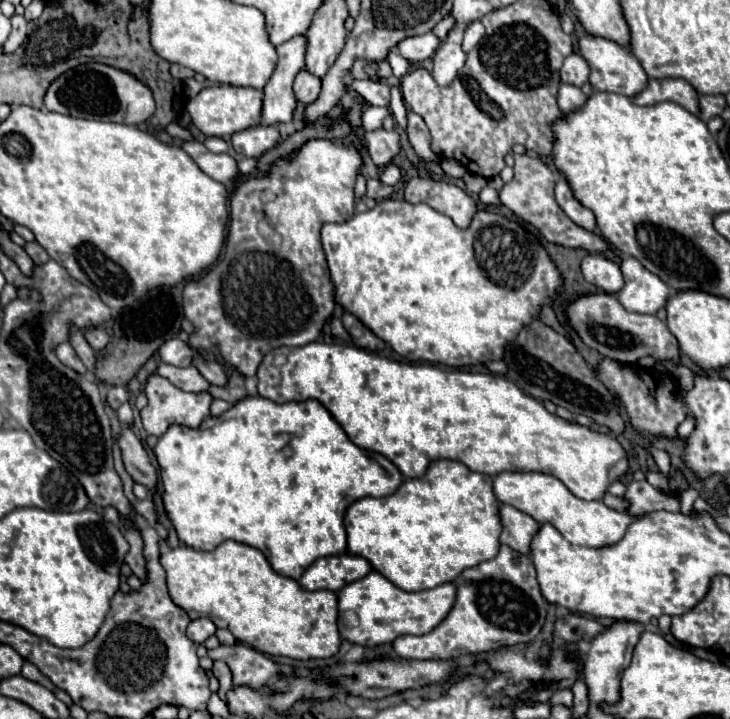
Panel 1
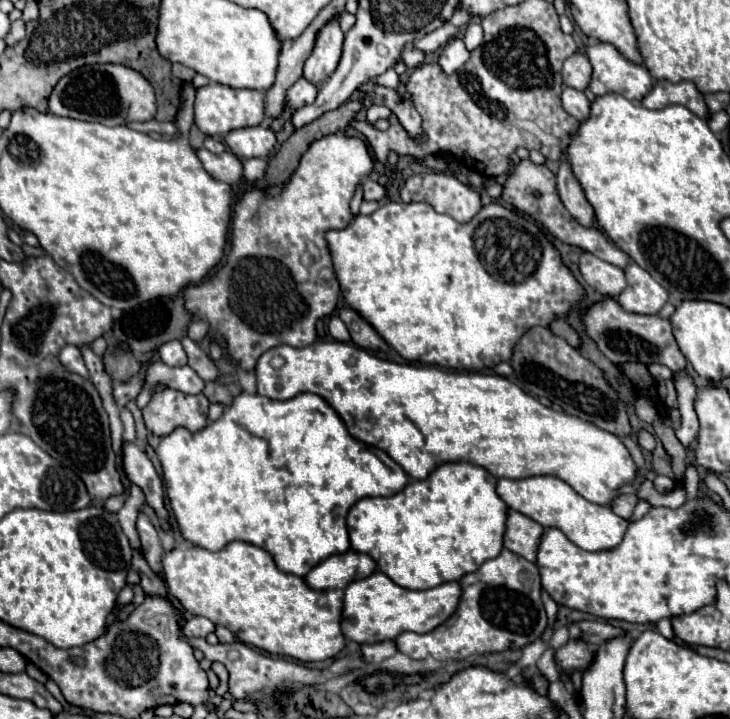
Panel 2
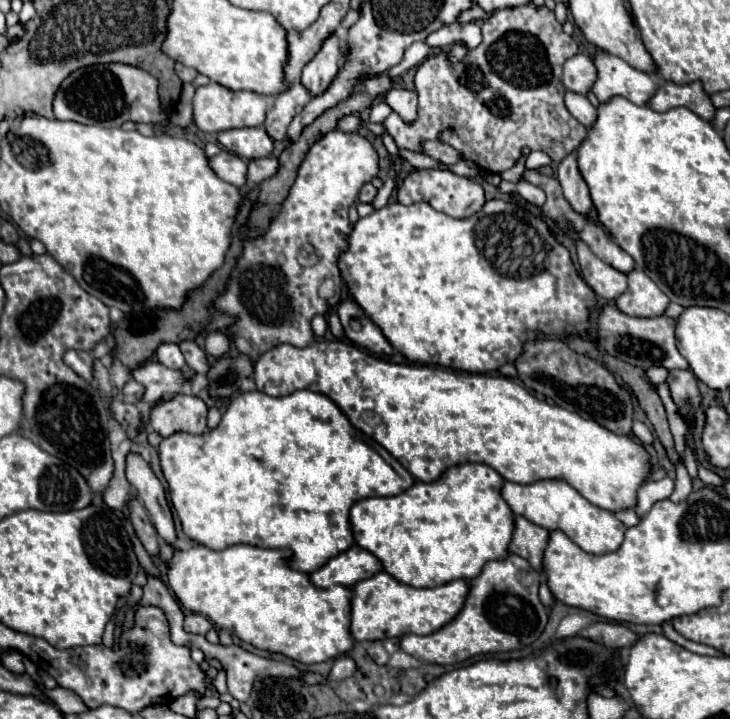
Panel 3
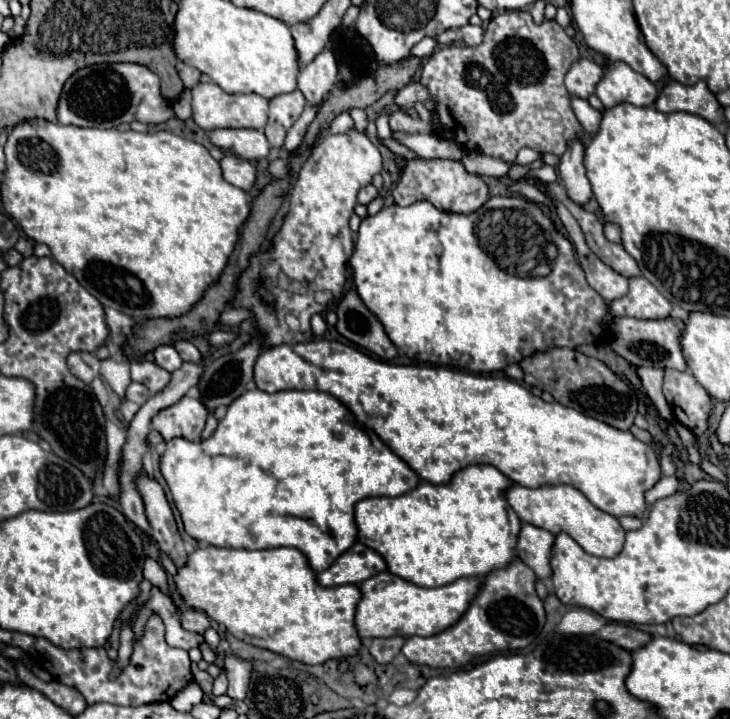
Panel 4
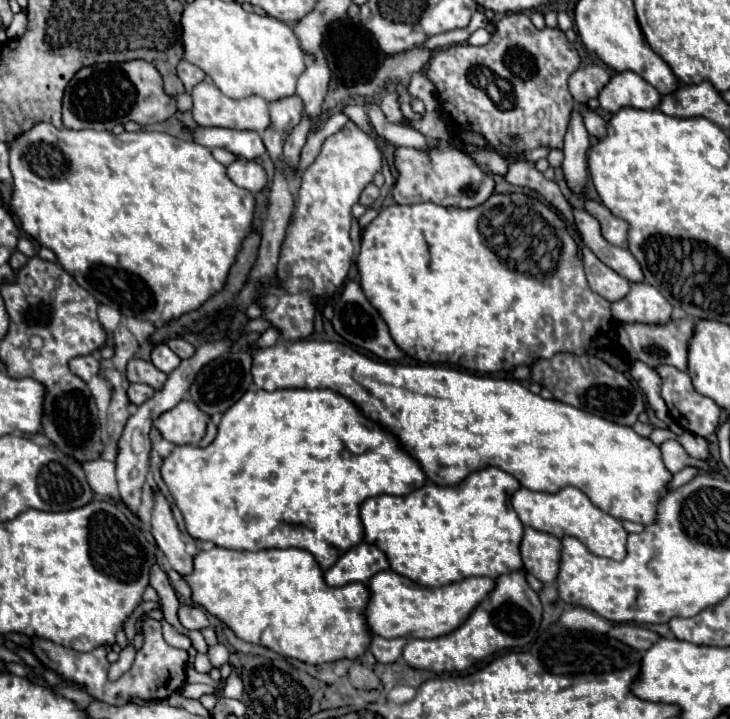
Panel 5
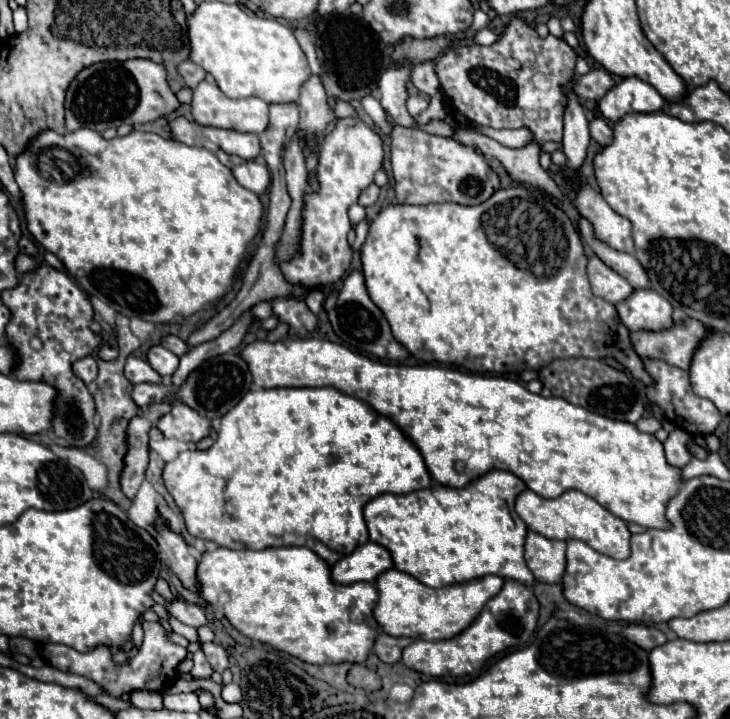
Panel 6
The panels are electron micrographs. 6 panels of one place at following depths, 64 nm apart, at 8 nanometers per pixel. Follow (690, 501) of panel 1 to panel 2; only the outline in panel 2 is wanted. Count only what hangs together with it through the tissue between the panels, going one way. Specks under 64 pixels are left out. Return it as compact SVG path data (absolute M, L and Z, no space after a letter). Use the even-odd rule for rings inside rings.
M688 466L686 468L686 490L688 490L688 500L698 496L698 476L696 476L696 468Z

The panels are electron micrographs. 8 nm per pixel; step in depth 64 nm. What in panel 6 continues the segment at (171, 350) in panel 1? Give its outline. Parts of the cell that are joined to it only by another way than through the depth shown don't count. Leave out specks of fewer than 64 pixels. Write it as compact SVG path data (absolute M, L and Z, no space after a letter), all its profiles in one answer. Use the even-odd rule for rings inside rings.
M158 344L148 350L148 364L152 364L162 378L170 378L178 368L178 356Z

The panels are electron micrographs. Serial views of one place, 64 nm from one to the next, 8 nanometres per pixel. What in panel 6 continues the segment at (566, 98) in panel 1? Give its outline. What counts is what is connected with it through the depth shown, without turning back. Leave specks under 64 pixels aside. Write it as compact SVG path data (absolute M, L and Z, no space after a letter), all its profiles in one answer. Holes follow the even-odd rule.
M594 118L590 122L590 136L600 144L600 146L608 146L612 142L612 128L608 126L608 122L604 118Z

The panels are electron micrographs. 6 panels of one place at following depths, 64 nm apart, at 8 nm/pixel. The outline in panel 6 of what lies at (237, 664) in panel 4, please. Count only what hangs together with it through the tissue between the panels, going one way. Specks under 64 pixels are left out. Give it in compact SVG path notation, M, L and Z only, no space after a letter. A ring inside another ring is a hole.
M226 684L222 688L222 700L224 702L240 702L240 686L238 684Z

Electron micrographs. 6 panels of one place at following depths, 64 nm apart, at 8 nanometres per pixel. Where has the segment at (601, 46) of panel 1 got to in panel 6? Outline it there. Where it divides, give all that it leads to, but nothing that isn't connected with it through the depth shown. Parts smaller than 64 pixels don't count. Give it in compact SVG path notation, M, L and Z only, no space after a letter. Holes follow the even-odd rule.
M624 78L598 102L598 108L606 120L616 122L628 112L660 112L664 104L666 100L650 84L640 78Z

